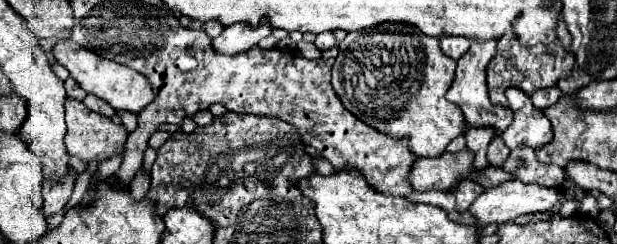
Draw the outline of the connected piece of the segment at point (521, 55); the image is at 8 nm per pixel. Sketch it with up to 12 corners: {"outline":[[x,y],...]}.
{"outline":[[512,30],[490,60],[488,94],[532,96],[572,74],[574,54],[560,40],[522,48]]}

